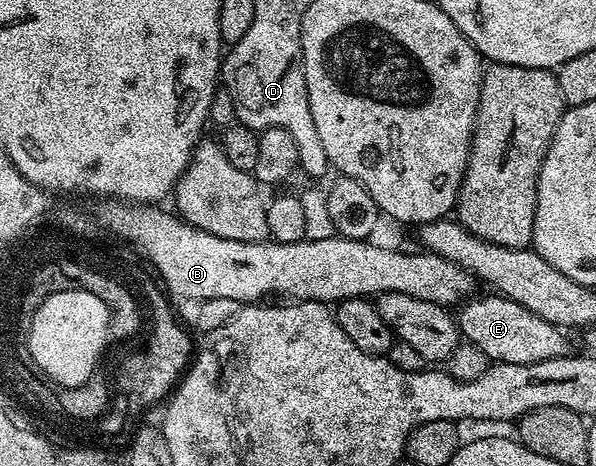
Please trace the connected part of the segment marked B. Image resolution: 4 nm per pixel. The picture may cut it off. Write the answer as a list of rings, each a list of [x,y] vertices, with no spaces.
[[[149,205],[140,211],[114,207],[107,215],[109,223],[126,235],[127,244],[135,243],[146,254],[147,261],[166,282],[165,290],[182,299],[227,298],[249,305],[267,297],[285,297],[290,301],[310,299],[313,303],[334,305],[340,299],[377,297],[383,291],[395,291],[450,309],[475,294],[475,277],[439,255],[409,255],[393,246],[377,247],[374,241],[341,237],[307,237],[299,243],[228,241],[199,231],[160,208]]]

